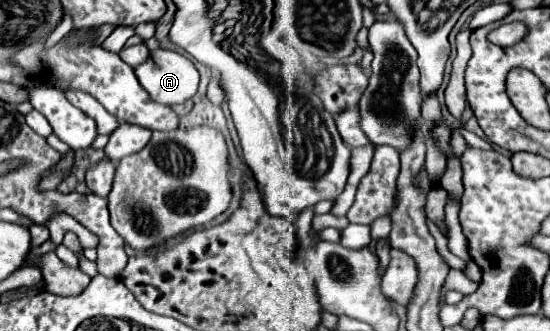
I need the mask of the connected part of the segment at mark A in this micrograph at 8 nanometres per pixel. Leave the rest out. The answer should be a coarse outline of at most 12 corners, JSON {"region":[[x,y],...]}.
{"region":[[156,49],[134,69],[162,105],[194,97],[200,73],[176,51]]}

